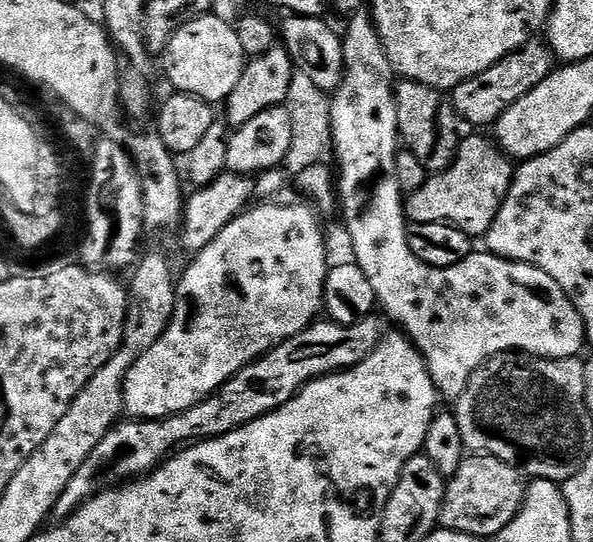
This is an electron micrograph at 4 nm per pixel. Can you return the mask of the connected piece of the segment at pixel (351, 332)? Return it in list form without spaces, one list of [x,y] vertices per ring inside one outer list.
[[[381,315],[364,317],[359,323],[350,325],[318,319],[299,335],[276,345],[271,352],[263,354],[257,361],[243,367],[222,389],[207,400],[200,401],[186,413],[176,413],[173,417],[162,418],[159,421],[122,420],[109,430],[106,437],[97,444],[95,451],[91,451],[83,467],[75,471],[71,483],[67,483],[67,491],[59,495],[57,505],[53,509],[53,517],[67,518],[96,493],[145,476],[157,468],[158,464],[174,450],[194,439],[222,437],[233,429],[243,427],[283,407],[308,381],[359,364],[363,359],[367,359],[367,355],[380,341],[385,340],[385,325],[387,326],[386,318]]]

